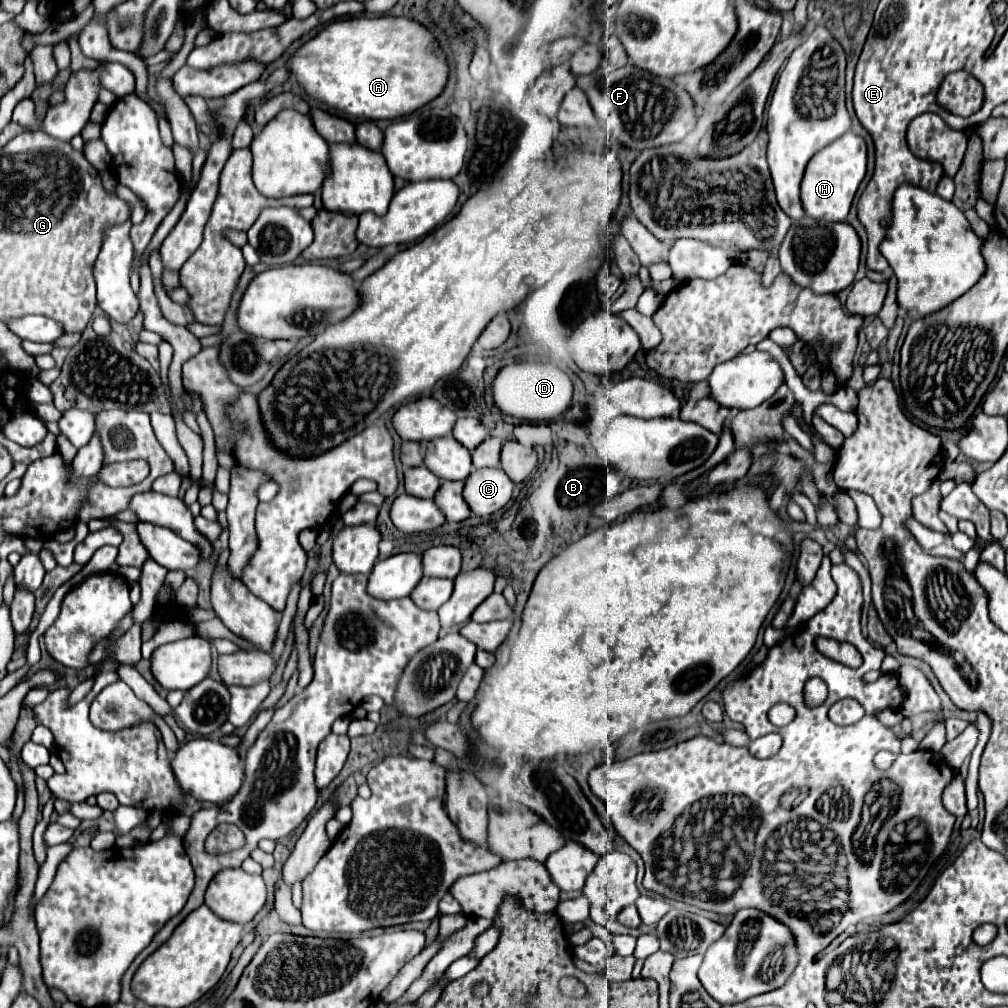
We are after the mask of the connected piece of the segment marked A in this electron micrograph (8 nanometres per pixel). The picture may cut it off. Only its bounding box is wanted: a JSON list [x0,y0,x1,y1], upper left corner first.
[291,17,449,119]

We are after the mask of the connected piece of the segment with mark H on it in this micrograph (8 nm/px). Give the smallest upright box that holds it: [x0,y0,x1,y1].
[801,133,867,221]

